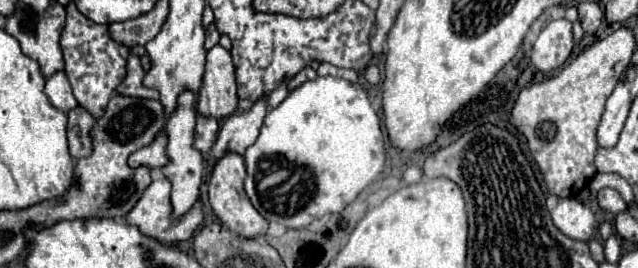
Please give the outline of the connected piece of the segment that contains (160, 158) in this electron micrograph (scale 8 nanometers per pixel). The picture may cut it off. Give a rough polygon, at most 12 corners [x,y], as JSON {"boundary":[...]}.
{"boundary":[[164,132],[150,146],[128,158],[130,166],[146,164],[152,170],[166,164]]}

